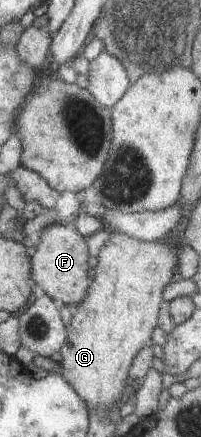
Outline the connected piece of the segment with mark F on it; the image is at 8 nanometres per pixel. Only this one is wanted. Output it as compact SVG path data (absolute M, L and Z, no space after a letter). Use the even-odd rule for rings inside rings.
M59 223L48 225L40 235L40 245L31 256L31 279L52 300L76 307L86 299L91 280L88 278L89 248L77 231L72 231Z

